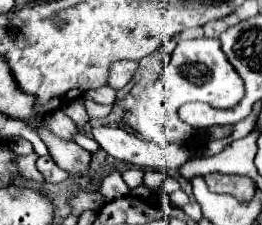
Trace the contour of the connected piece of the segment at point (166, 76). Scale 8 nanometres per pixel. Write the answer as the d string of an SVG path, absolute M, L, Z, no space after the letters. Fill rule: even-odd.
M190 39L190 41L178 41L174 47L170 61L164 65L162 73L156 77L156 81L148 87L148 109L154 113L156 123L164 131L166 139L172 143L186 145L196 135L202 135L206 129L194 129L188 127L184 121L178 119L178 109L184 103L190 101L204 101L212 107L234 107L244 97L244 83L228 63L226 55L220 49L218 39Z

